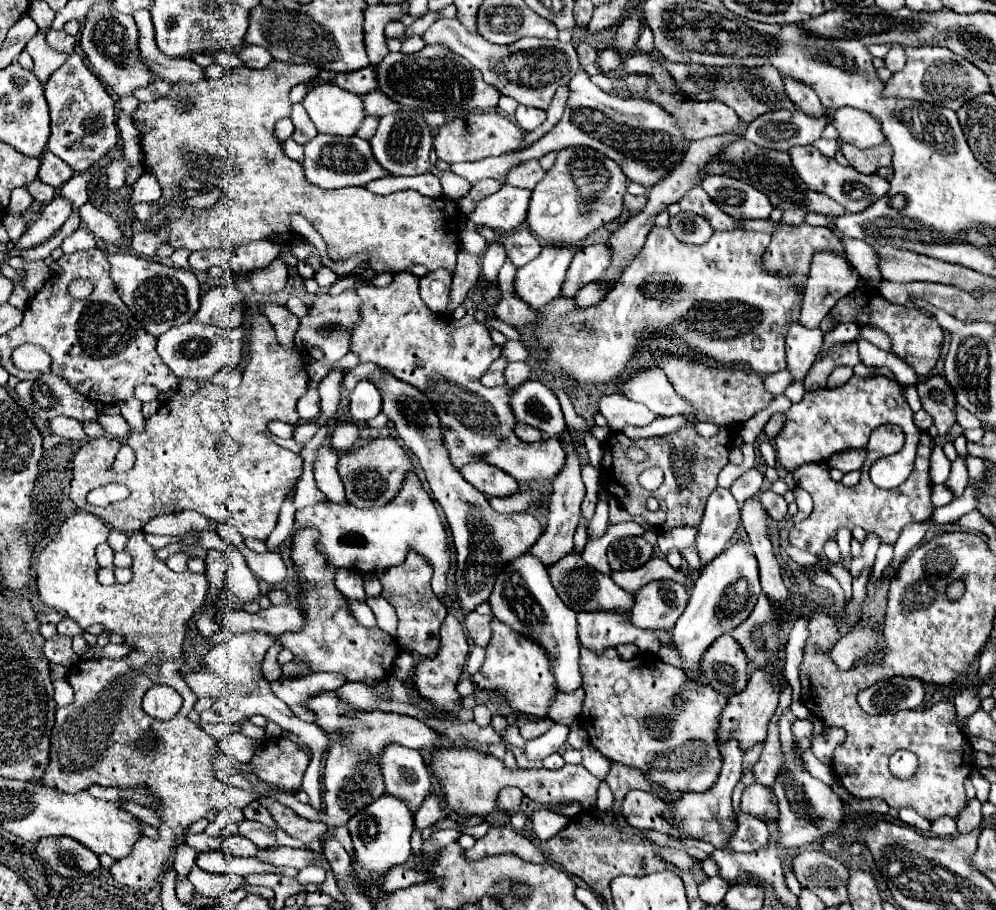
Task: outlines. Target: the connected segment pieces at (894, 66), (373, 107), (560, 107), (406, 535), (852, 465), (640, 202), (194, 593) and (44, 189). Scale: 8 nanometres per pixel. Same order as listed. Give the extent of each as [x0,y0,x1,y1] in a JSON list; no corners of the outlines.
[[886,45,906,71],[362,91,398,117],[537,87,570,135],[296,471,450,597],[828,449,866,473],[624,193,646,213],[38,511,248,893],[24,179,54,203]]

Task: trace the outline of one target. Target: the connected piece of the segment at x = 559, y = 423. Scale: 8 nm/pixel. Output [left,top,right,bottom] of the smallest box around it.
[510,379,566,437]

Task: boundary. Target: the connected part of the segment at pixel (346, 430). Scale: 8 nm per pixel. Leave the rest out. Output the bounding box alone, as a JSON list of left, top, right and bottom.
[332,421,358,451]

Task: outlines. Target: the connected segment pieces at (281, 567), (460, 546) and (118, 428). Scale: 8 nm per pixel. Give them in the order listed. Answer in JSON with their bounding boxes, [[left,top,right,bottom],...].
[[240,545,286,585],[342,363,544,611],[98,415,130,439]]

